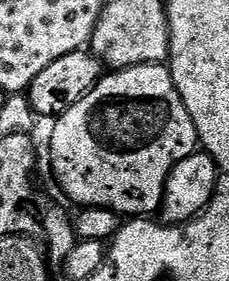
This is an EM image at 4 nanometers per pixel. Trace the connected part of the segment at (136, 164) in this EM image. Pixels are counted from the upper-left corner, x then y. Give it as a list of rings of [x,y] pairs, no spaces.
[[[164,63],[135,65],[129,69],[117,69],[101,76],[99,83],[81,101],[74,103],[74,107],[70,107],[70,111],[66,111],[61,117],[55,118],[54,124],[56,126],[52,129],[52,173],[56,176],[61,191],[74,204],[80,205],[79,207],[108,209],[110,212],[123,215],[128,219],[140,219],[145,215],[155,214],[164,202],[164,189],[167,187],[168,177],[174,171],[175,165],[181,163],[191,153],[197,152],[198,149],[194,119],[190,119],[190,111],[186,111],[186,103],[174,83],[171,68]]]

